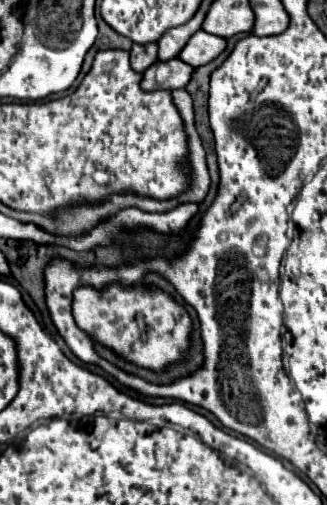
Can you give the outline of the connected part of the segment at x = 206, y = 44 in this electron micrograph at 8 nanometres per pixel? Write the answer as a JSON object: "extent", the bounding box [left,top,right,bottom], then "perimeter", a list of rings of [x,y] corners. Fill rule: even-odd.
{"extent":[178,30,226,68],"perimeter":[[[198,30],[194,36],[190,36],[190,40],[186,42],[186,46],[178,54],[178,58],[182,62],[190,64],[192,68],[198,68],[198,66],[204,66],[210,60],[214,60],[224,48],[226,48],[224,38],[214,36],[214,34],[206,34],[204,30]]]}

